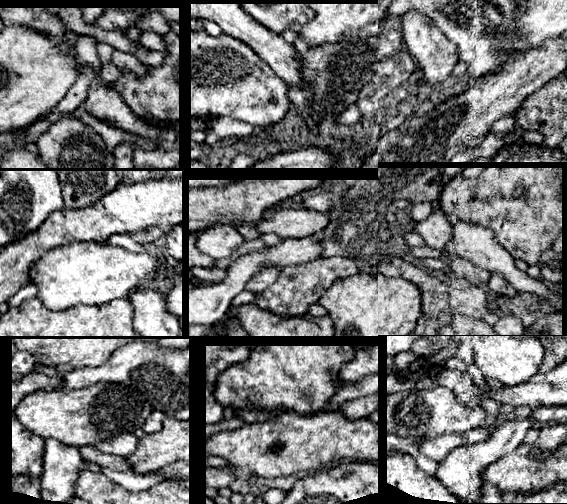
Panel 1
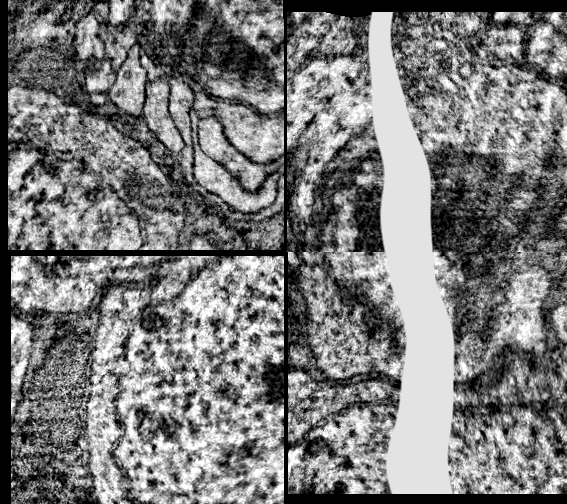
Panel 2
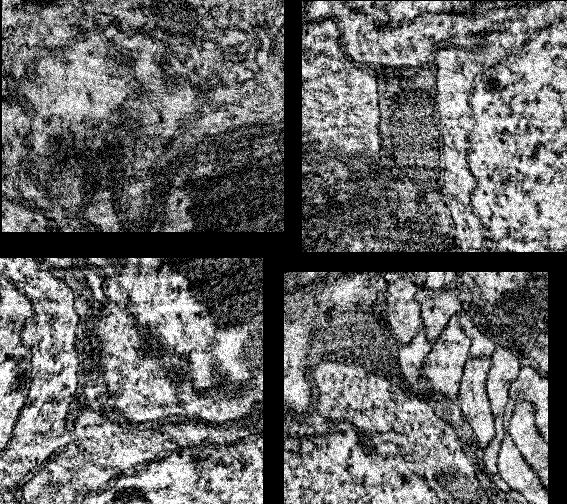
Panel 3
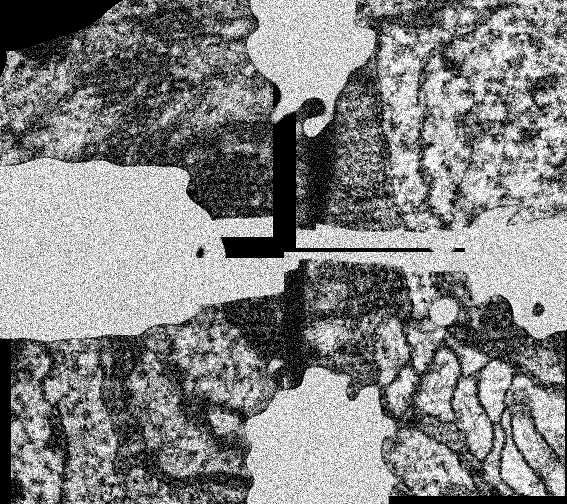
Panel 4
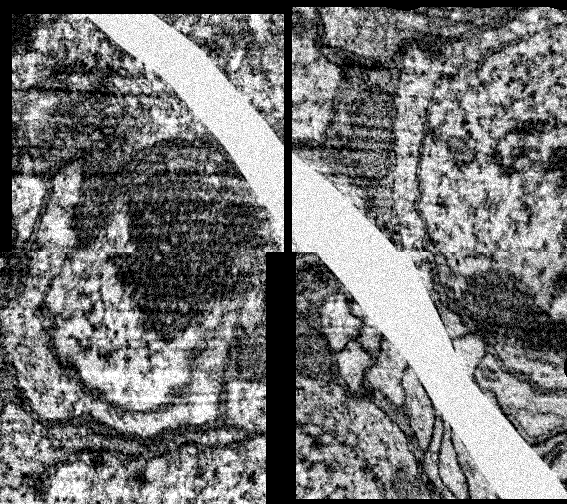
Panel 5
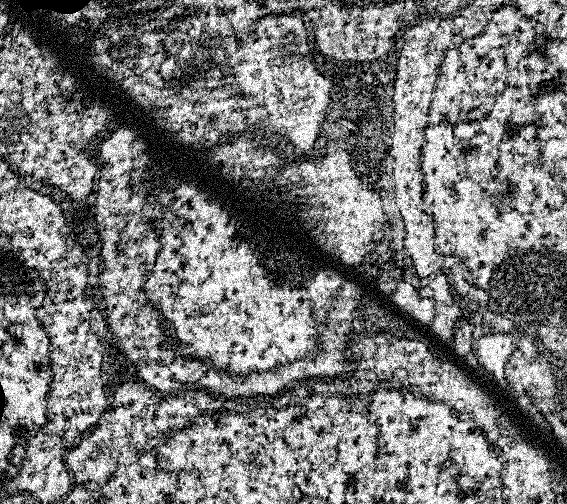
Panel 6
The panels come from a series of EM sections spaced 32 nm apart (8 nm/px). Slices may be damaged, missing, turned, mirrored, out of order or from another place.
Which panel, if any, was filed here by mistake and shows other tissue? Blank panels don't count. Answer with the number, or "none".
1

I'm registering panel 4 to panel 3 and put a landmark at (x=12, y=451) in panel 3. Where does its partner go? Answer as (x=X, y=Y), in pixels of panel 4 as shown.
(x=66, y=501)

